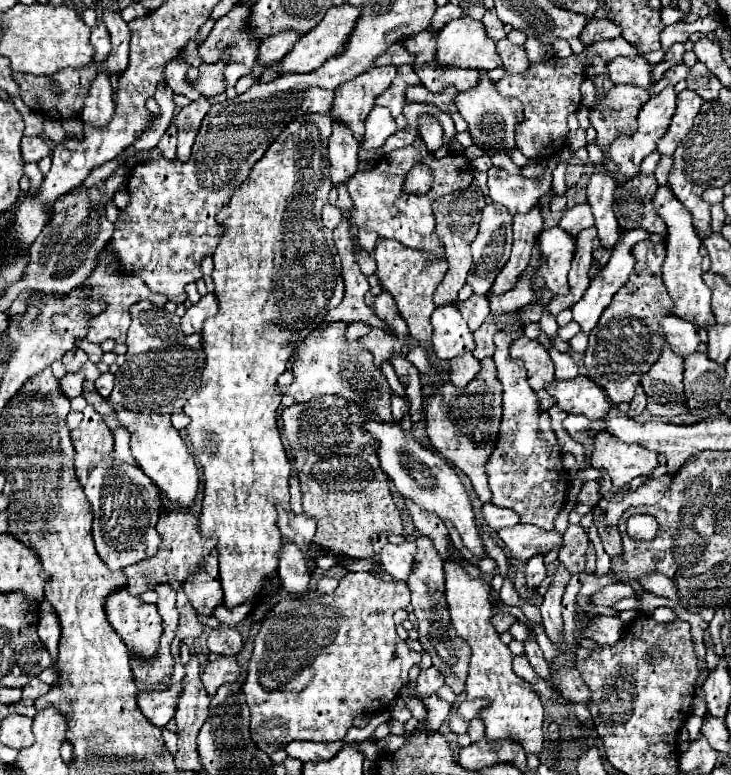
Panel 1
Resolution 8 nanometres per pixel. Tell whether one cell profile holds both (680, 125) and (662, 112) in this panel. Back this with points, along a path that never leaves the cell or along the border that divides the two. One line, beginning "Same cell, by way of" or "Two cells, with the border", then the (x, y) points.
Two cells, with the border (657, 150), (657, 142), (664, 136), (664, 133), (666, 133), (666, 131), (668, 130), (672, 117), (674, 116), (677, 103), (677, 95)

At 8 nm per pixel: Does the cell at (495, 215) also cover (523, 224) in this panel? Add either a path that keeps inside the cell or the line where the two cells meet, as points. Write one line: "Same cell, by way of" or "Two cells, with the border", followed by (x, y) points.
Two cells, with the border (489, 294), (494, 281), (496, 281), (496, 277), (506, 266), (507, 260), (510, 260), (513, 245), (513, 216)

